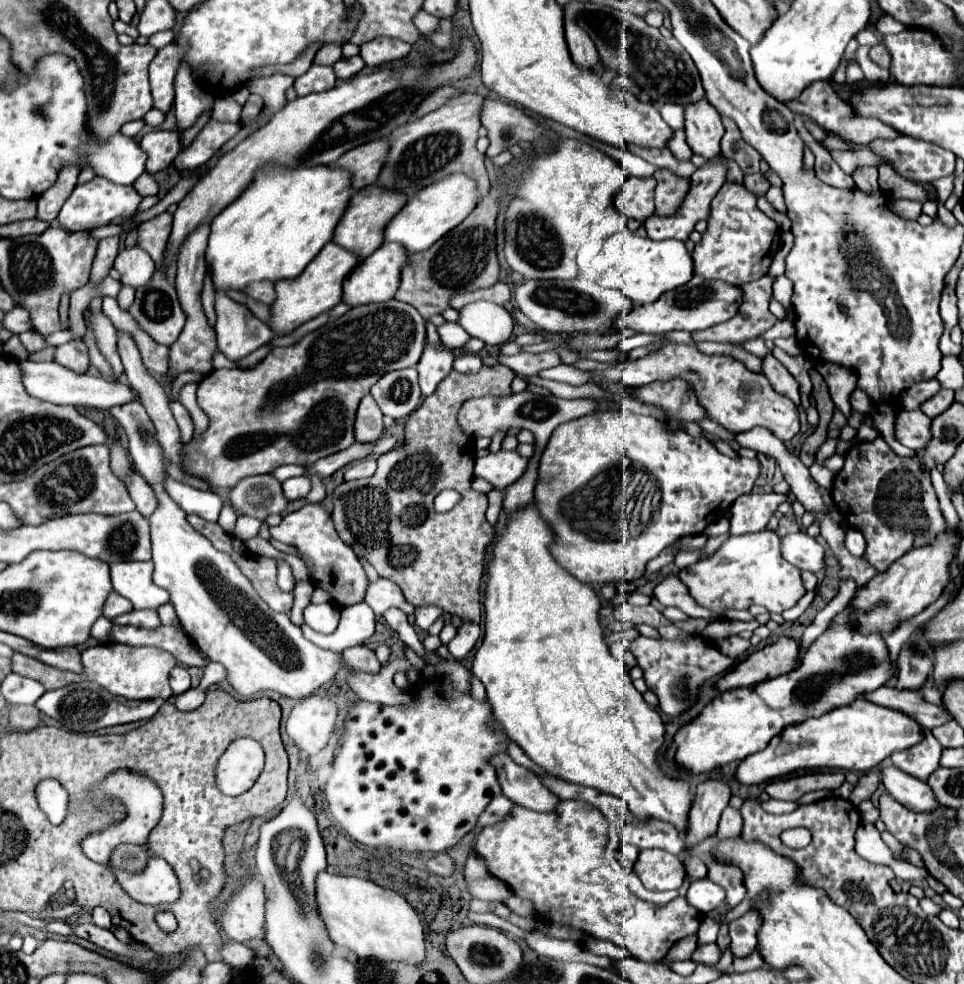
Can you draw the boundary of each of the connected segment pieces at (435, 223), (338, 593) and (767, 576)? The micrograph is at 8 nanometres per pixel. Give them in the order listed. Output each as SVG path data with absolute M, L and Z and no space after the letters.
M451 173L441 181L417 191L409 199L409 203L399 211L399 215L393 217L393 223L385 227L385 241L401 243L403 247L407 247L409 253L425 251L447 231L455 229L477 207L479 201L481 193L477 191L477 181L465 173Z
M307 503L299 511L285 515L281 525L271 527L271 537L285 545L295 547L299 553L303 553L307 557L307 561L311 565L313 587L327 591L333 605L347 607L347 605L355 605L355 603L363 601L365 591L367 591L365 569L363 569L359 557L353 553L353 549L349 549L349 545L345 545L339 539L335 527L333 527L333 519L325 511L323 505Z
M767 529L729 537L717 553L683 569L679 577L689 587L691 597L717 615L723 615L725 609L747 609L749 605L761 605L769 613L783 613L805 595L801 571L785 563L779 553L779 535Z

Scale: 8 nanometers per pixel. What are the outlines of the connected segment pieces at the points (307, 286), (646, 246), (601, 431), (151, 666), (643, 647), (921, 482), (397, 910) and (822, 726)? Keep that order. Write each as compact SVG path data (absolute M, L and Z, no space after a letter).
M333 241L327 243L299 277L275 283L277 299L271 305L273 317L269 321L269 327L273 327L277 333L289 333L299 325L315 319L317 315L331 311L343 297L343 279L357 267L357 263L359 257L355 253L343 249Z
M623 229L603 241L601 245L583 243L575 257L577 277L589 283L613 287L625 293L635 305L645 305L657 301L663 293L677 289L693 279L693 257L683 241L667 239L653 241L649 237L639 237L629 229Z
M611 409L567 421L553 431L541 457L535 501L557 535L551 553L569 573L585 583L637 581L645 573L647 561L667 545L685 535L703 533L707 525L727 513L739 495L751 493L757 475L755 459L725 457L705 437L669 431L659 419Z
M119 643L99 644L81 653L81 665L83 665L83 675L89 681L99 683L115 697L143 701L143 699L157 699L157 697L169 699L173 695L167 677L169 671L177 665L177 661L175 657L169 657L169 653L157 647L131 647Z
M695 635L695 641L637 637L629 643L629 651L635 655L639 667L643 669L643 679L647 687L657 695L661 711L669 717L679 717L689 711L699 699L699 687L705 681L727 673L735 665L735 659L723 655L713 641L703 639L701 635Z
M883 437L875 441L859 441L845 453L845 467L833 481L831 497L837 509L847 519L849 527L863 533L867 541L865 559L879 571L887 571L891 563L903 557L909 549L929 545L945 531L945 519L939 509L929 473L923 469L921 453L899 457Z
M319 873L317 875L317 905L319 913L329 929L329 935L333 941L341 947L351 949L355 955L363 959L377 959L377 961L399 961L407 965L421 967L425 961L425 933L423 925L415 913L415 909L401 897L399 893L379 887L377 883L369 879L359 877L343 877L343 875L331 875L331 873Z
M857 699L847 707L833 709L817 719L803 721L803 725L789 725L781 735L773 737L769 745L741 761L737 779L745 785L765 783L803 769L845 769L855 773L871 771L895 751L905 751L925 739L923 727L903 711Z

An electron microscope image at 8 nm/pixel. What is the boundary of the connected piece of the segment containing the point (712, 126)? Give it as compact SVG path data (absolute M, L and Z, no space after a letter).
M705 97L685 105L685 133L693 153L701 153L705 159L719 153L719 141L725 127L721 123L721 115Z

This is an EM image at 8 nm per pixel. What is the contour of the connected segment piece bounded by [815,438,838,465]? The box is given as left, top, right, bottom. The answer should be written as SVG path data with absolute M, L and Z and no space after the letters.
M827 439L823 445L818 449L815 462L823 465L825 460L835 453L838 439Z

